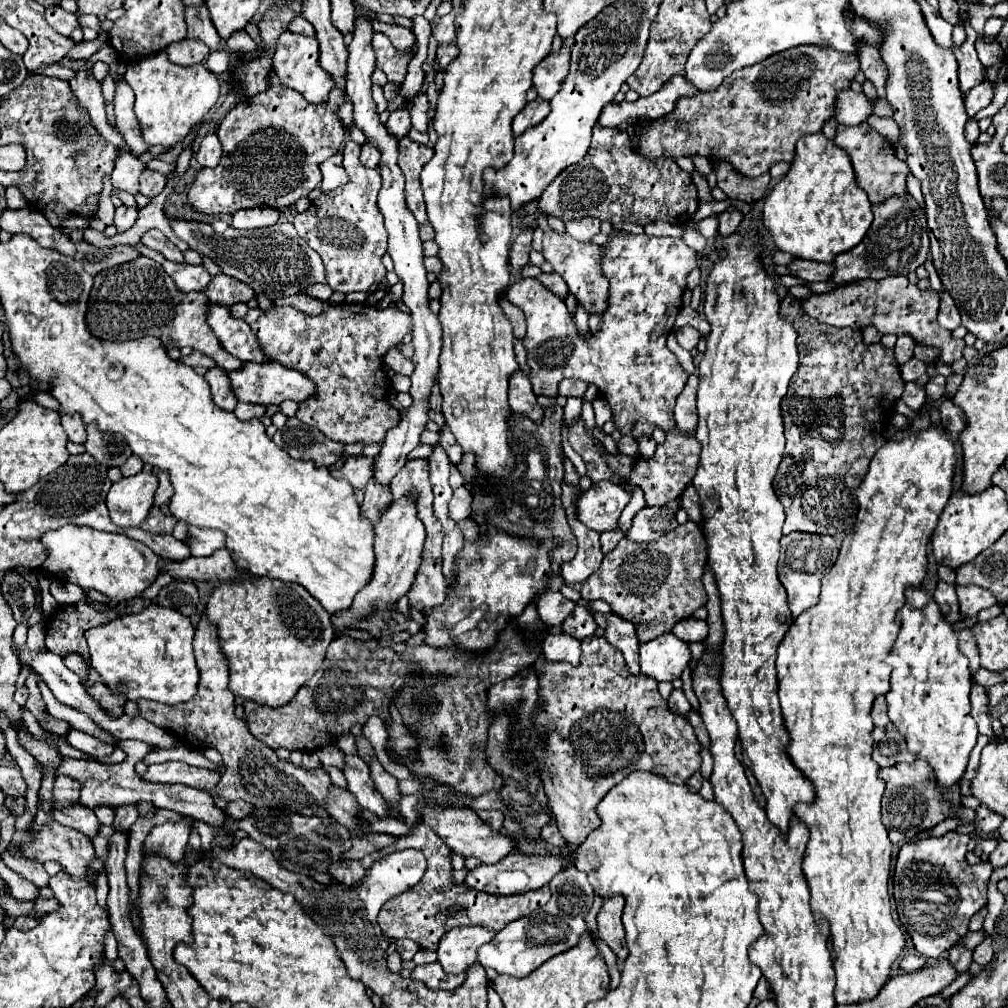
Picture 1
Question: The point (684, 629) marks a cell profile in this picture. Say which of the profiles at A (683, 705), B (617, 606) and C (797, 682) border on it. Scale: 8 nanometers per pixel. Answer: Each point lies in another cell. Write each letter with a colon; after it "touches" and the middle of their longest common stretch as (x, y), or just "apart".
A: apart
B: touches (679, 621)
C: apart

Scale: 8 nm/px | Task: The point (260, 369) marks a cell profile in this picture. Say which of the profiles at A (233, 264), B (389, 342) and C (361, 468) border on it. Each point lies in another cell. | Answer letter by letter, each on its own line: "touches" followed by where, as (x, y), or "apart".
A: apart
B: touches (300, 372)
C: apart

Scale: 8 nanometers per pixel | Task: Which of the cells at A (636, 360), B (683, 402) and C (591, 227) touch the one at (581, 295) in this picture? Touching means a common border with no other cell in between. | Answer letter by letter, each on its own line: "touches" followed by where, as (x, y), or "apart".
A: touches (606, 278)
B: apart
C: touches (577, 239)

